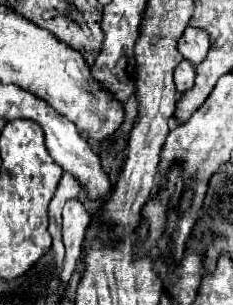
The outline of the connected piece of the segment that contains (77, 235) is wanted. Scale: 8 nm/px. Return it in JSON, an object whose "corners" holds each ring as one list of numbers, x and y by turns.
{"corners":[[71,198,63,208,63,244,67,250,65,268,61,274,63,282,69,282,75,270,75,262,81,254,81,244,89,228,89,222,91,222,91,214,83,206,83,202,79,198]]}

